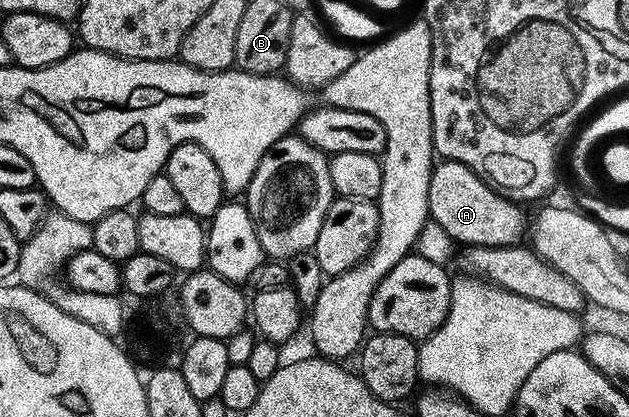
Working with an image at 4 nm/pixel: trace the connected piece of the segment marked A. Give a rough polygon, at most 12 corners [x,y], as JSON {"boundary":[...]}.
{"boundary":[[442,159],[430,221],[462,247],[516,245],[523,206]]}

